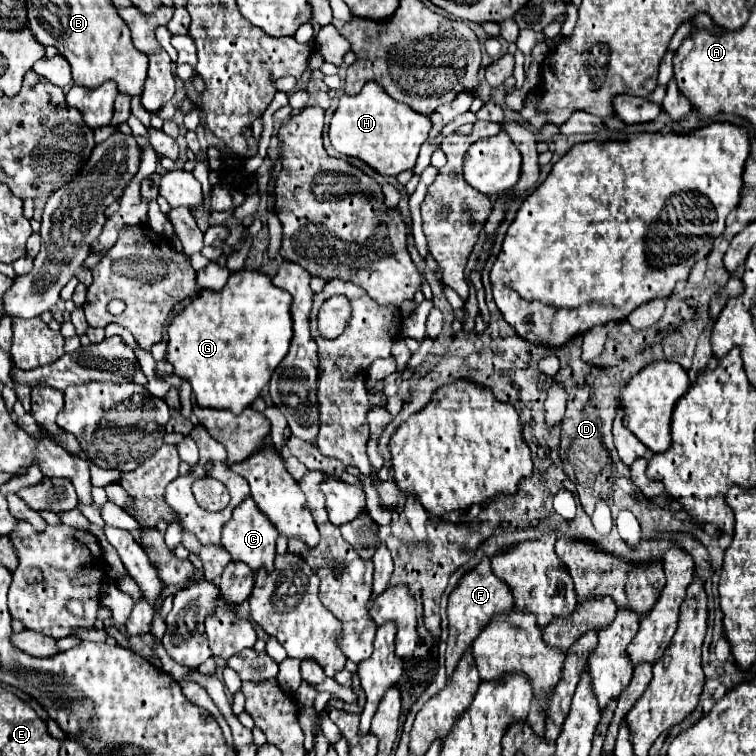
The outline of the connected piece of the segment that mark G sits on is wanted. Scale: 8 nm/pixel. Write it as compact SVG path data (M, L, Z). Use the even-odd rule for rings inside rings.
M257 270L233 272L223 290L201 290L169 324L169 348L167 360L173 364L173 372L191 382L193 394L201 408L219 408L239 414L247 408L271 380L273 370L285 358L291 344L291 294L279 290L269 274Z

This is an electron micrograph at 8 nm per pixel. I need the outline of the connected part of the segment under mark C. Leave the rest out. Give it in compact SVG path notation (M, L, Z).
M249 496L239 506L235 506L231 520L223 528L221 542L223 542L223 548L231 554L231 560L241 560L241 562L249 564L251 570L255 570L255 572L259 568L267 568L271 572L273 560L275 560L277 536L279 536L279 532L275 530L275 526L271 526L271 522L267 522L267 516L255 506L255 502L251 502L251 496Z

